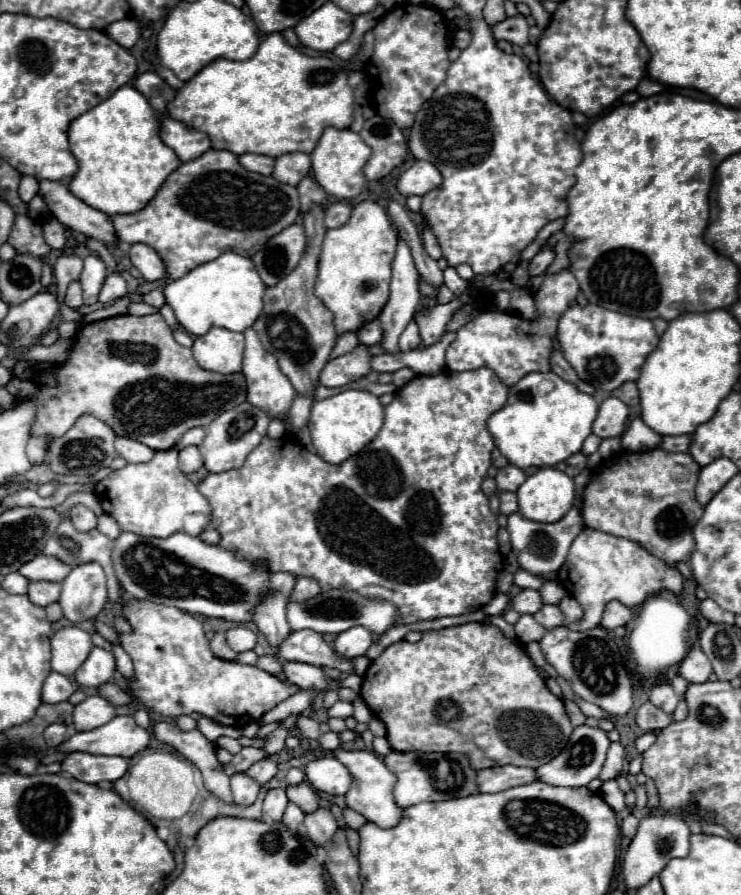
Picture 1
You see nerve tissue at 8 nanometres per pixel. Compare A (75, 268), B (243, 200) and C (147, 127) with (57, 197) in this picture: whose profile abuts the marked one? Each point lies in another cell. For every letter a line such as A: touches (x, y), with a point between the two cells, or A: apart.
A: apart
B: touches (113, 228)
C: touches (85, 201)

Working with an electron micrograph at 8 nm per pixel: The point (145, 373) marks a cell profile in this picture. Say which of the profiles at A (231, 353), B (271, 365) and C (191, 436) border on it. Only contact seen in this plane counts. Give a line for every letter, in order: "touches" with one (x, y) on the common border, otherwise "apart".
A: touches (210, 370)
B: touches (245, 384)
C: touches (185, 432)

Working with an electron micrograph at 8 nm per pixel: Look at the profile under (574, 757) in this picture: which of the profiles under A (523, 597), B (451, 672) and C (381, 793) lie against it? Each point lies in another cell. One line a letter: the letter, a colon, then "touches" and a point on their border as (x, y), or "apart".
A: apart
B: touches (559, 753)
C: apart

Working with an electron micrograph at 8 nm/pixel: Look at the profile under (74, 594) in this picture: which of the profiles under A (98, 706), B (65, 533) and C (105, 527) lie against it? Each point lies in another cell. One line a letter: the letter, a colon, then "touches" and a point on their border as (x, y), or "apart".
A: apart
B: touches (103, 572)
C: apart

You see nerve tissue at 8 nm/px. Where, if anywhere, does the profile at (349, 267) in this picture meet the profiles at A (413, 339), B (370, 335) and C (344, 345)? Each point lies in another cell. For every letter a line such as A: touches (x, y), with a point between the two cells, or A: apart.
A: apart
B: touches (367, 322)
C: touches (347, 332)

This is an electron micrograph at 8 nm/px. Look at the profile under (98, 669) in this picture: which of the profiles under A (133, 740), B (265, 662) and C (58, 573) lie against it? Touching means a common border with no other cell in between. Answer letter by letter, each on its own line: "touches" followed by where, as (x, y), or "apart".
A: apart
B: apart
C: apart

